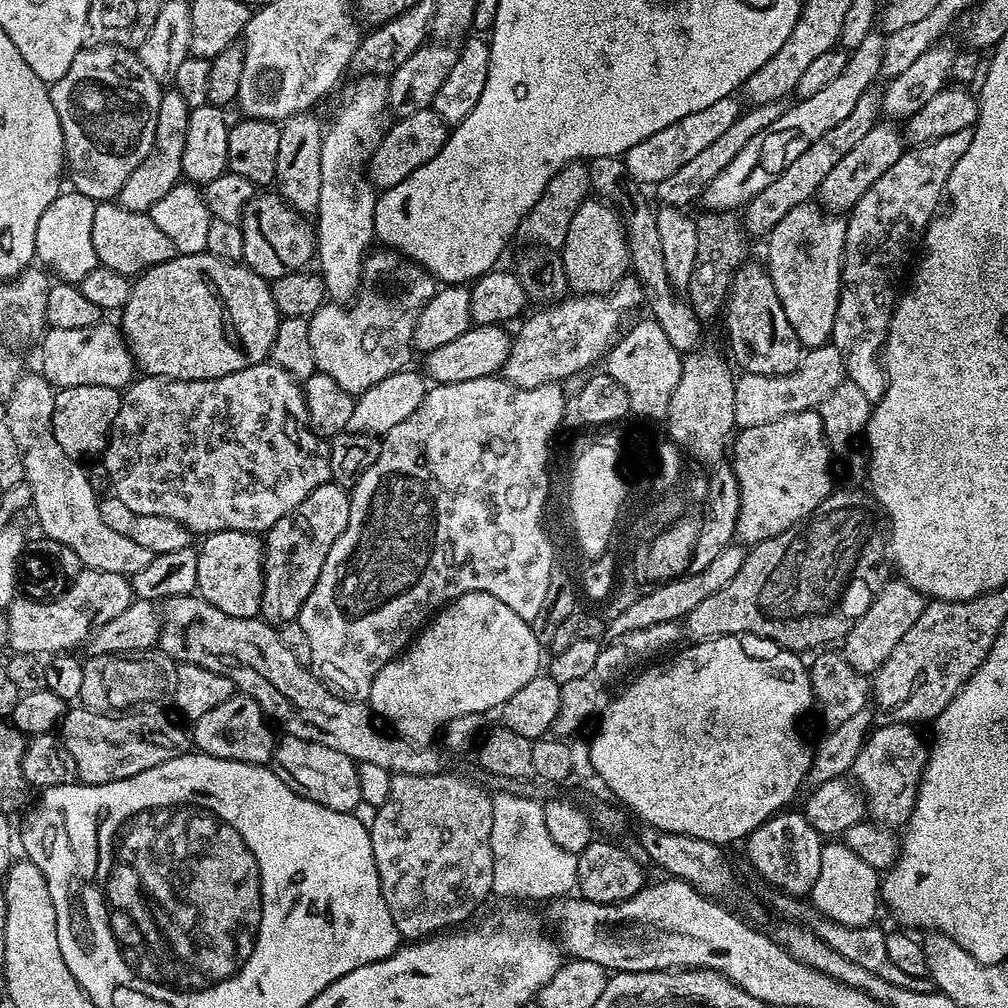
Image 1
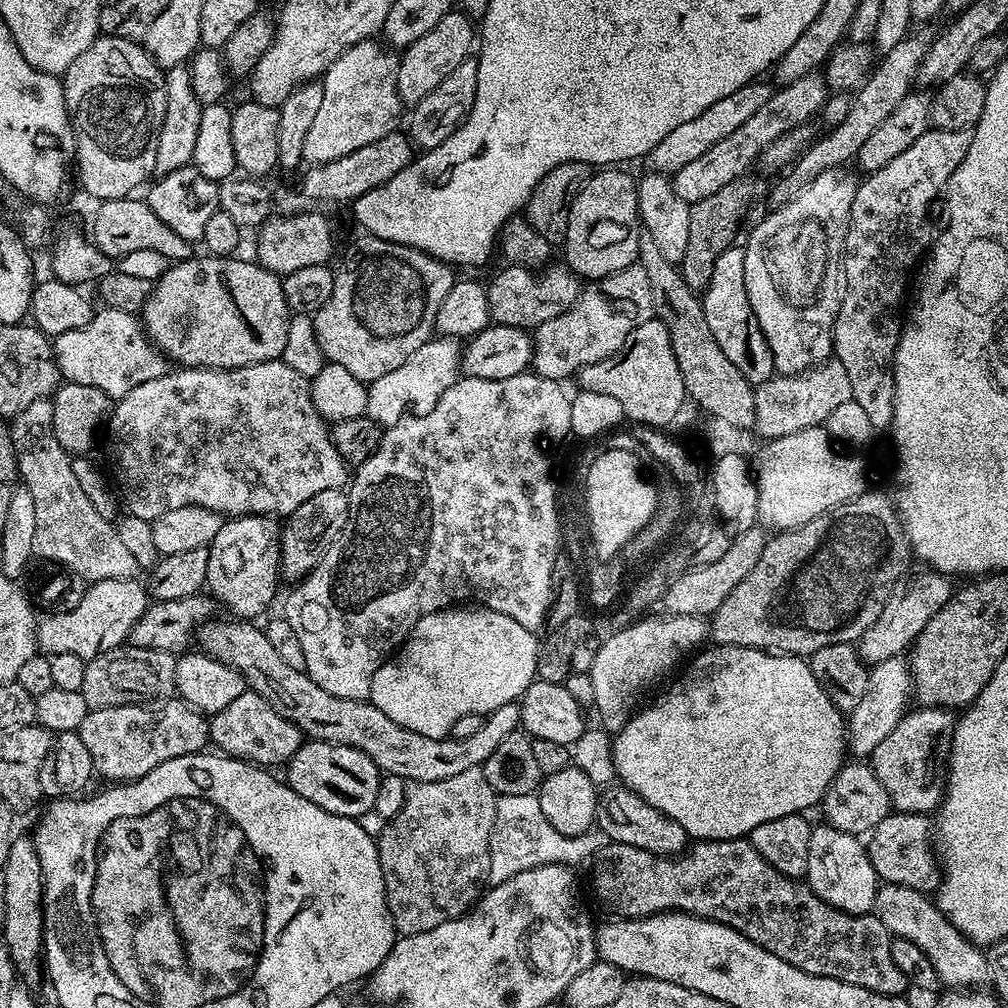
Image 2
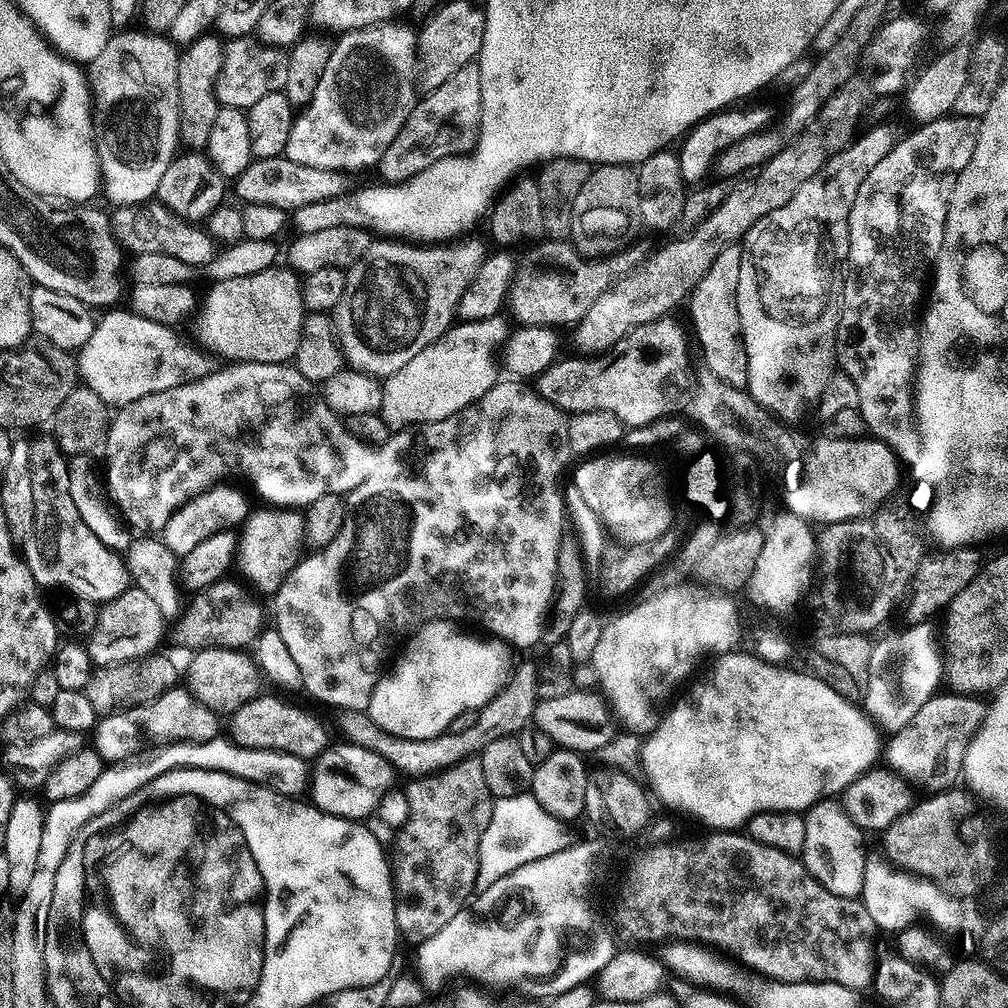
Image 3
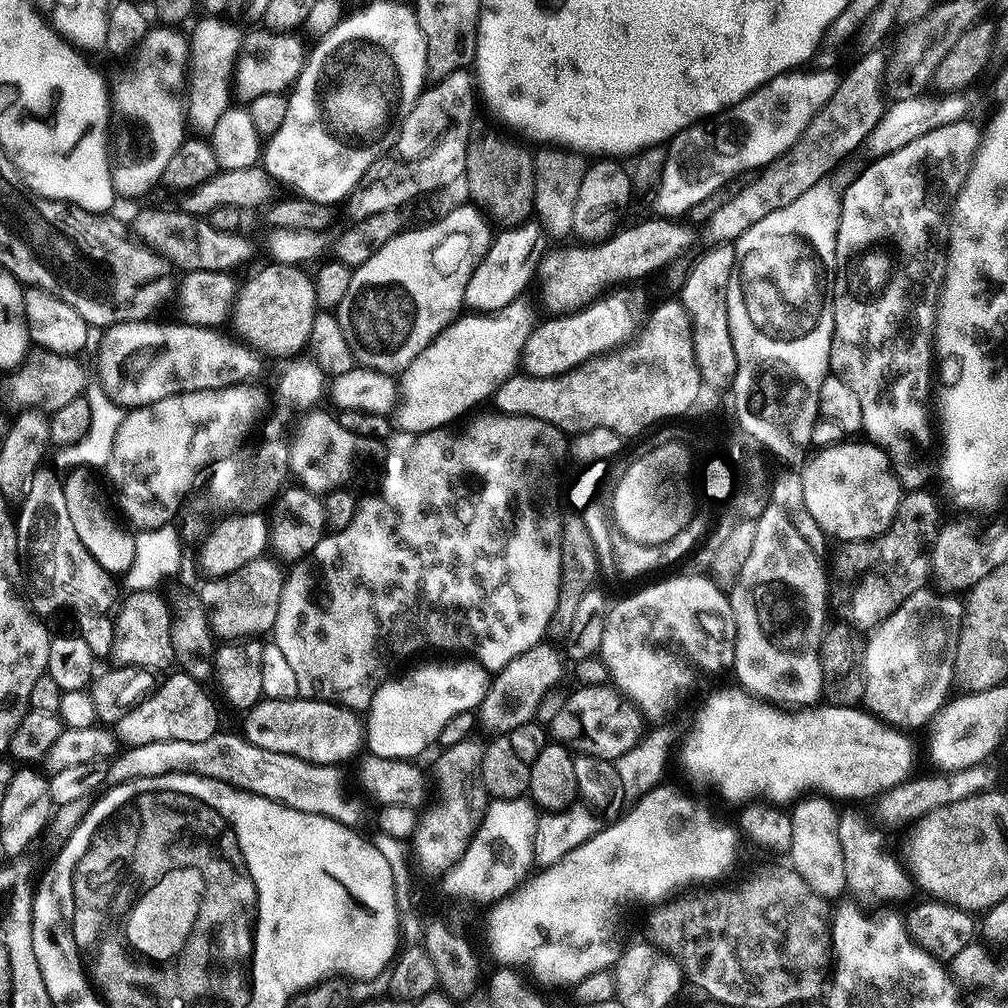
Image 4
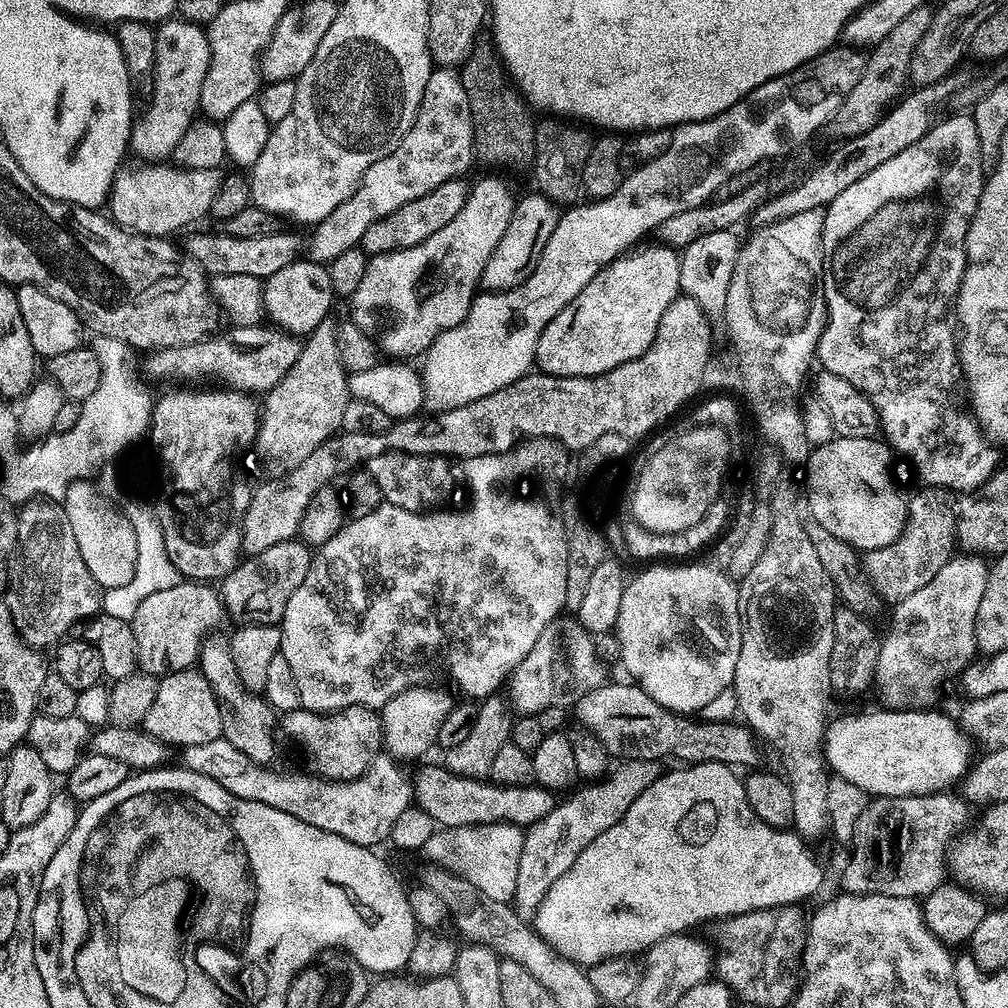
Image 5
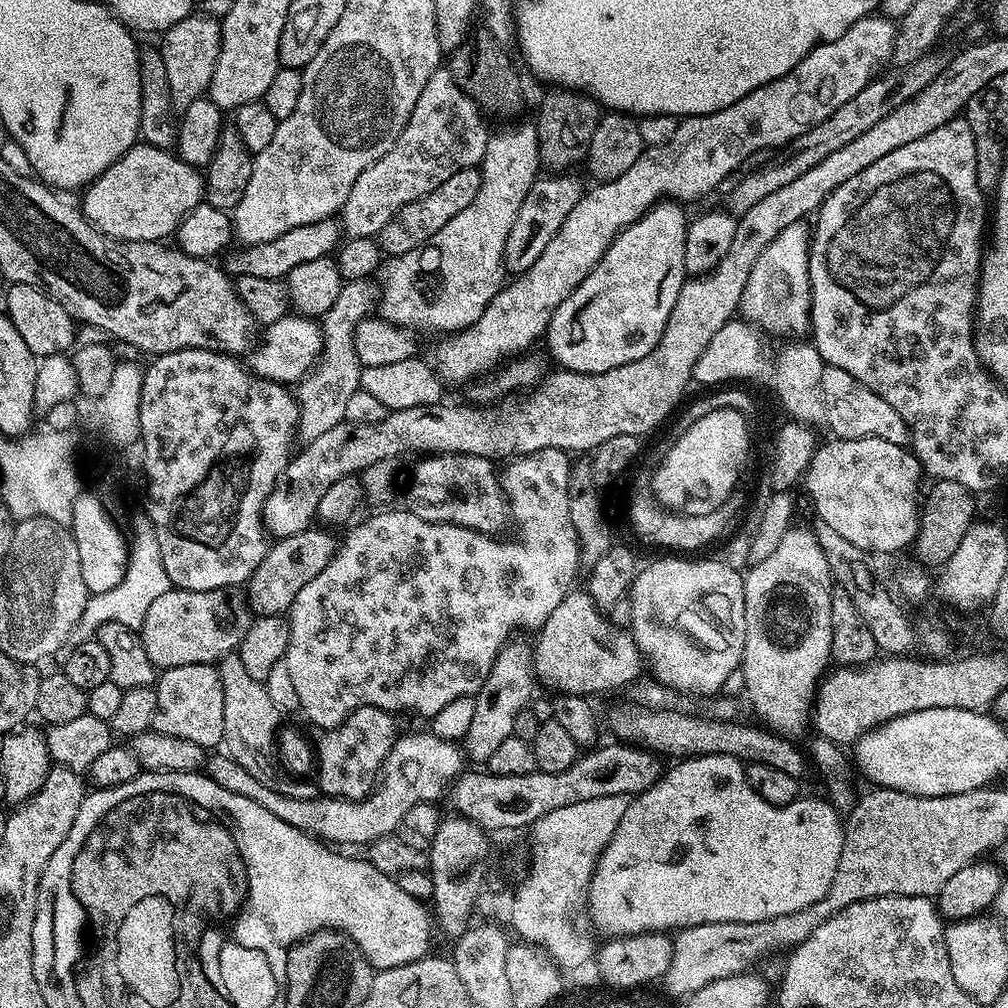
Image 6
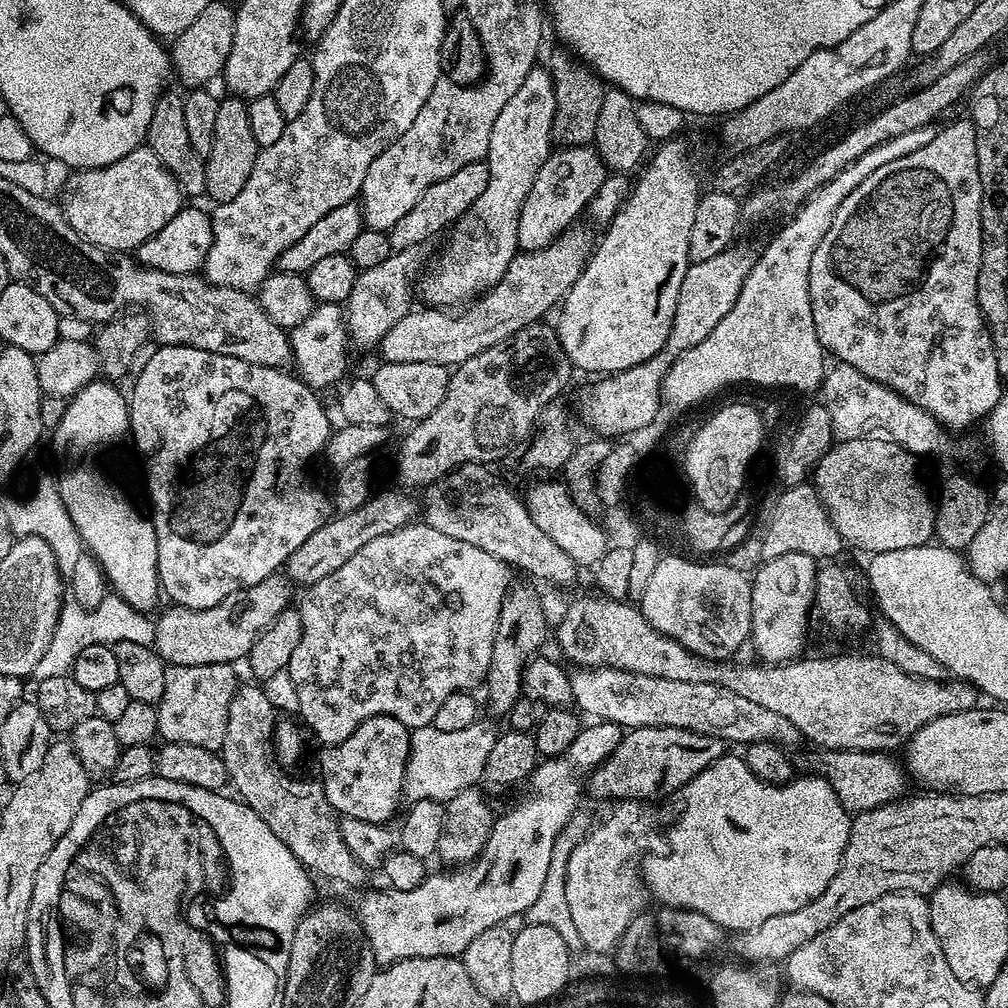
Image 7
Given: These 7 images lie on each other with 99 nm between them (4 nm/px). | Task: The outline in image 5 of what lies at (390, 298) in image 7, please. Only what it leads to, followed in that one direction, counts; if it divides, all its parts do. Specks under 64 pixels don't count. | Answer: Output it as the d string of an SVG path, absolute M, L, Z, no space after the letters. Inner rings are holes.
M318 325L301 345L297 362L282 382L263 397L254 441L263 475L269 479L283 478L341 429L343 411L351 399L348 377L338 358L335 325Z

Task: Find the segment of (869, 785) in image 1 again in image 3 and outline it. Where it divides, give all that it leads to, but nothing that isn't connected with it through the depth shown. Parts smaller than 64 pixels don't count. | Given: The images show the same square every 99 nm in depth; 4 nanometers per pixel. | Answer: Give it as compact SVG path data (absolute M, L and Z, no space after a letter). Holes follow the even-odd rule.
M937 694L886 740L886 764L913 789L921 793L946 792L957 787L964 771L964 755L972 735L980 729L986 704L983 699L963 694ZM888 756L888 760L887 760Z

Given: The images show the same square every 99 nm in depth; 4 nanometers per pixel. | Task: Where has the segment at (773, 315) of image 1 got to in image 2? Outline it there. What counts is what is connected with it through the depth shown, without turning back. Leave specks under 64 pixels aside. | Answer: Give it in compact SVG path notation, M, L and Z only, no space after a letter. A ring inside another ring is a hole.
M731 246L718 255L708 287L702 292L702 303L706 314L706 326L710 326L710 331L714 334L718 346L722 348L723 354L730 358L730 362L747 380L757 386L774 376L774 365L768 340L764 336L764 331L760 329L750 306L750 298L746 294L745 266L743 247Z

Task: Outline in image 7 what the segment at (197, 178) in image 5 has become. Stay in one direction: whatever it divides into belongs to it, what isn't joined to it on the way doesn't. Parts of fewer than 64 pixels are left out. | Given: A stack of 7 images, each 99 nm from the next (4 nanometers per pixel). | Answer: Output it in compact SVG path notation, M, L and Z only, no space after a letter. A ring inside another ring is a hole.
M147 146L135 148L126 158L118 158L105 168L85 168L71 173L64 184L64 193L58 197L60 209L64 211L66 222L86 242L103 248L109 254L128 254L140 244L158 234L160 230L182 209L182 193L179 182L172 177L172 172Z

